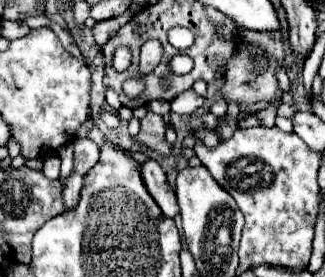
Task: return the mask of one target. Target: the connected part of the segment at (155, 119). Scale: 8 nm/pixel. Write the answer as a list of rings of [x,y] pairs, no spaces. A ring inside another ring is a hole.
[[[147,112],[147,116],[141,120],[141,130],[135,136],[135,140],[141,144],[147,144],[159,154],[169,154],[171,150],[171,144],[167,144],[165,140],[165,120],[163,116],[153,112]]]

